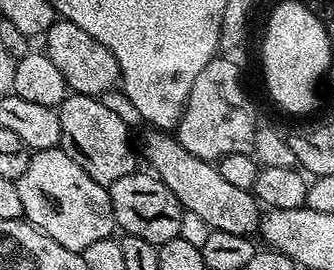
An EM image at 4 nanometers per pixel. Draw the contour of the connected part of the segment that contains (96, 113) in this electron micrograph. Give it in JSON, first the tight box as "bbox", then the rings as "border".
{"bbox":[57,93,139,187],"border":[[[73,93],[66,96],[57,114],[61,128],[60,149],[71,155],[71,159],[75,159],[75,163],[95,179],[95,183],[108,187],[115,183],[115,179],[123,179],[123,175],[134,172],[138,168],[139,157],[135,145],[129,142],[129,129],[124,119],[103,102],[96,97]]]}

